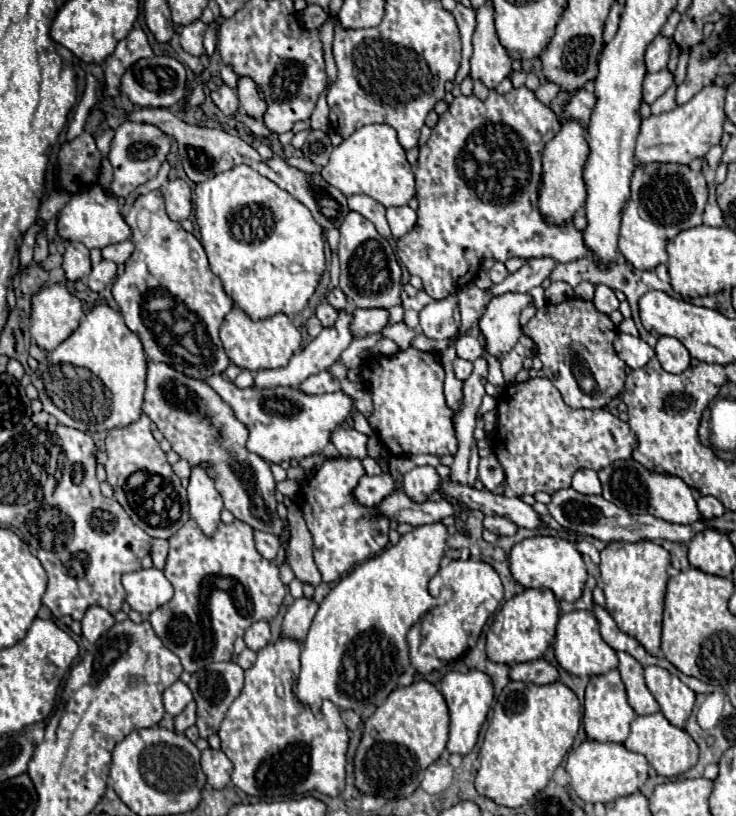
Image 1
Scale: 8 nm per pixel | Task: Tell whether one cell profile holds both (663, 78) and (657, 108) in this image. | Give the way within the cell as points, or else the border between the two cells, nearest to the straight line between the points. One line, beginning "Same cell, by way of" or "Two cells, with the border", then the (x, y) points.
Two cells, with the border (650, 105), (652, 105), (660, 96), (662, 96), (662, 94), (664, 94), (664, 92), (666, 92), (666, 90), (670, 88), (670, 86), (675, 85)

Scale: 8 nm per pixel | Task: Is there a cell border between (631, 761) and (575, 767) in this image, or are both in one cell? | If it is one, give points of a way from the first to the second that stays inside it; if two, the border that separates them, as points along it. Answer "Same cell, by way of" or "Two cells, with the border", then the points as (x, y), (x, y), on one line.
Same cell, by way of (603, 771)

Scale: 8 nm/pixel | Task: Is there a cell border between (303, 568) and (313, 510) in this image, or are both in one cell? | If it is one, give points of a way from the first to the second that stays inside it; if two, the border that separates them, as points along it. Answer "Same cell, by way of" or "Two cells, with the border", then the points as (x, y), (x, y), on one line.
Two cells, with the border (296, 502), (301, 506), (304, 520), (308, 530), (311, 532), (314, 543), (314, 562), (321, 572), (323, 582)

